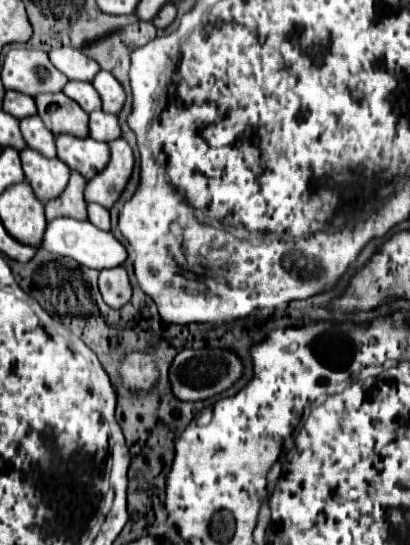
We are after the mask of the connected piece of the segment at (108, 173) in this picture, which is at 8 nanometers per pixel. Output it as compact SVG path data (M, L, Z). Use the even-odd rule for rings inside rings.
M123 139L109 141L109 149L111 157L107 167L99 171L93 179L89 179L85 185L85 201L99 203L107 209L119 199L133 171L133 151Z

